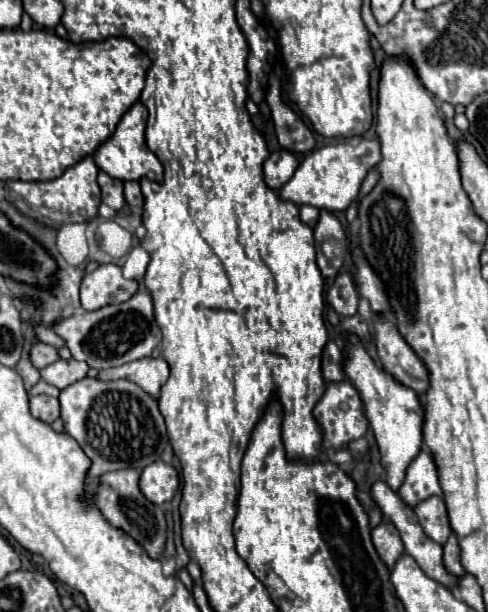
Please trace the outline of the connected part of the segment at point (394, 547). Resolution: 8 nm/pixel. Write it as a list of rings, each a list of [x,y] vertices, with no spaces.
[[[381,522],[375,530],[373,530],[373,544],[377,548],[377,554],[381,556],[381,560],[385,562],[385,566],[393,568],[395,562],[399,560],[399,556],[405,552],[405,546],[399,538],[397,528],[391,522]]]

